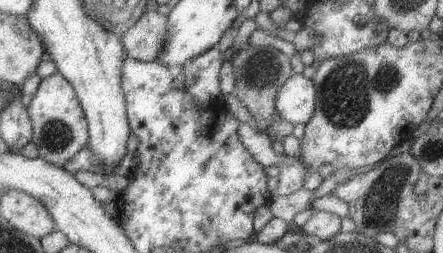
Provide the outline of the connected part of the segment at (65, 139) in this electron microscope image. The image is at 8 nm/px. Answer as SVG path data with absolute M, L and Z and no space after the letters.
M55 71L51 76L42 78L36 94L32 96L26 110L31 124L31 143L38 150L38 158L64 168L68 160L87 144L87 122L78 104L72 86Z

